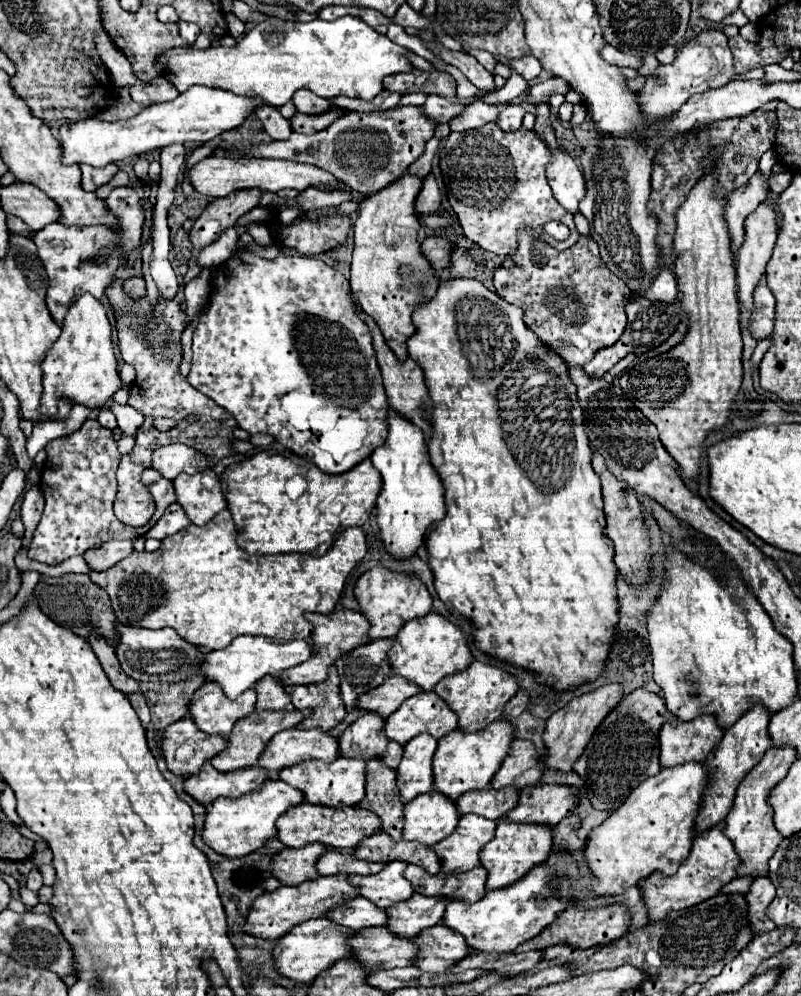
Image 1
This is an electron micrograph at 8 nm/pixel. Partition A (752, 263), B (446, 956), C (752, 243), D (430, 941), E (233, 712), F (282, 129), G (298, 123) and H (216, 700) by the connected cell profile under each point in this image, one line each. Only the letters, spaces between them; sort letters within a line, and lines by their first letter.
A C
B D
E H
F
G

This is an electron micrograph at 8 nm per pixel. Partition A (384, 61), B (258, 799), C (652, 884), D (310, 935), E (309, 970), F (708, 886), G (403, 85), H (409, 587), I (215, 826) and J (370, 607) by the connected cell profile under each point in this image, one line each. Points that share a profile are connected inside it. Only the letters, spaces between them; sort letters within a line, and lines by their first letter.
A
B I
C F
D E
G
H J

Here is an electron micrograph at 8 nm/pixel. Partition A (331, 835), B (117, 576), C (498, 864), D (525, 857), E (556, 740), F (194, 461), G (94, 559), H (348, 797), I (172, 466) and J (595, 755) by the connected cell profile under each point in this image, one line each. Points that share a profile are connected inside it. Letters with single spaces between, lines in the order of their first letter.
A
B
C D
E
F I
G
H
J

